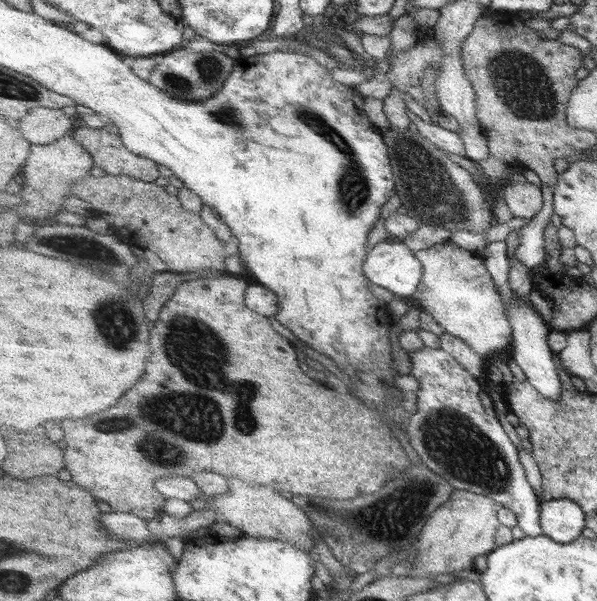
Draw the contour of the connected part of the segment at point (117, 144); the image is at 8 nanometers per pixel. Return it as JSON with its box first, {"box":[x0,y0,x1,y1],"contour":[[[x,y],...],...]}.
{"box":[74,124,160,183],"contour":[[[107,124],[97,129],[86,125],[75,131],[74,136],[78,140],[77,142],[94,156],[96,167],[103,168],[108,174],[132,176],[149,183],[154,183],[160,178],[160,163],[131,152],[125,146],[121,130],[118,127]]]}

